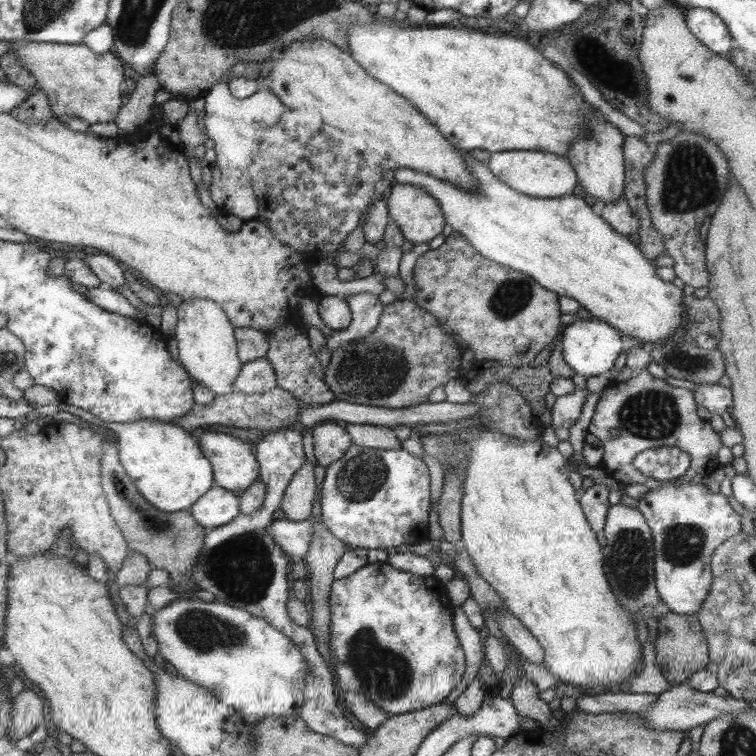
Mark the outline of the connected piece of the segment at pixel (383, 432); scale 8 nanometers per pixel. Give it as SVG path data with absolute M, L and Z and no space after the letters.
M342 423L353 444L384 450L402 449L401 442L390 427Z

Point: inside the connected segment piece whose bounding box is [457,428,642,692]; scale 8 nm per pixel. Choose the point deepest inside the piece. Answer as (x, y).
(524, 530)

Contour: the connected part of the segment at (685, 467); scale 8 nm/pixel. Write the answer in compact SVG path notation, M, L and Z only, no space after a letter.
M660 447L642 451L633 460L634 466L655 483L641 498L637 509L643 513L645 520L653 531L653 545L656 560L656 581L659 600L678 615L697 614L705 605L713 586L711 563L714 551L728 539L742 532L742 518L728 502L728 498L719 491L712 492L702 483L681 483L689 470L692 457L682 448Z

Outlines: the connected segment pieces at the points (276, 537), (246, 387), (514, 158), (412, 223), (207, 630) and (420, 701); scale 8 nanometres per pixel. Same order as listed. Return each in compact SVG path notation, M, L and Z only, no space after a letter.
M276 519L269 528L273 541L282 547L285 555L298 560L306 556L310 548L314 529L310 519L291 521Z
M265 357L243 364L233 380L233 391L244 394L264 393L276 387L277 376Z
M522 150L496 152L492 153L488 165L494 176L498 176L510 188L530 197L562 198L572 194L574 186L578 186L577 170L570 165L566 156L560 157L554 153Z
M396 184L392 188L388 198L389 216L394 219L398 228L402 231L405 240L414 245L429 243L430 240L442 233L446 223L445 213L436 197L430 196L423 187L412 186L412 184Z
M180 599L170 602L158 611L152 611L152 634L158 642L164 660L178 670L178 674L194 684L210 689L218 700L238 708L244 716L261 720L268 716L288 718L299 714L305 704L305 687L309 668L305 654L280 629L274 628L261 617L245 609L220 602L203 602L200 599Z
M377 561L364 565L360 570L346 578L335 580L332 584L332 594L329 599L330 612L330 648L335 652L334 659L334 680L339 691L354 691L362 693L366 699L371 700L382 707L390 715L403 715L414 711L421 711L424 708L433 707L435 704L444 701L452 692L452 689L459 684L466 672L465 652L460 646L456 632L452 628L452 604L450 604L449 593L442 588L442 583L434 576L425 577L404 572L390 566L387 561Z

